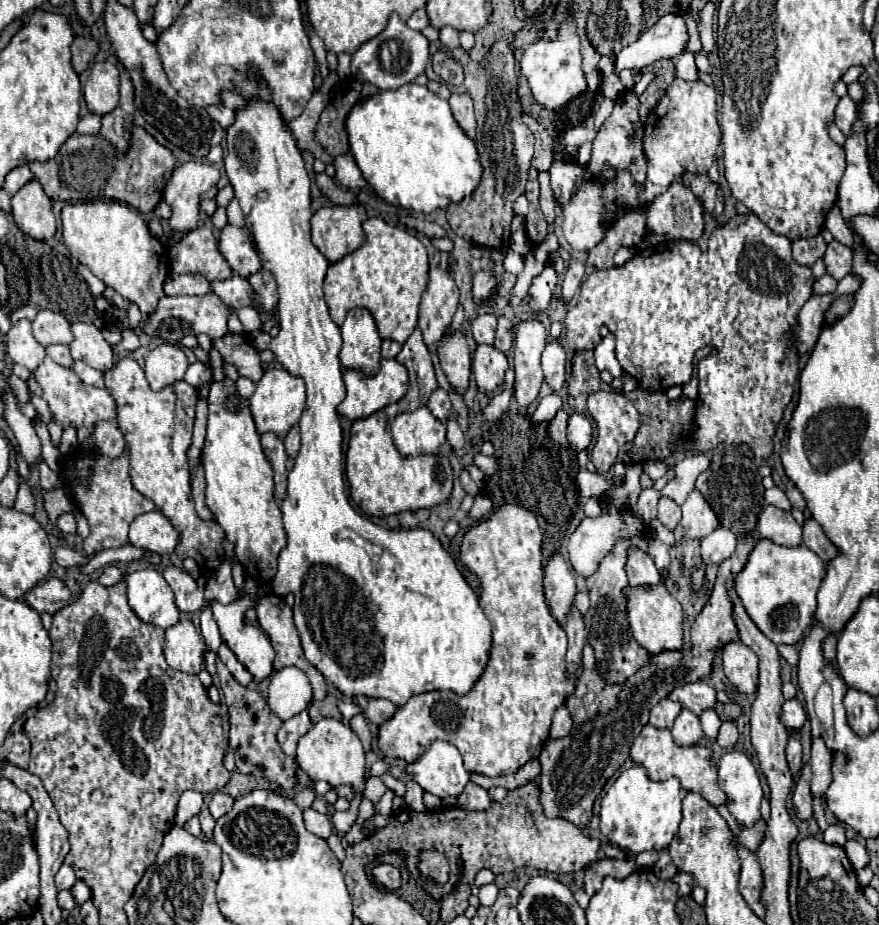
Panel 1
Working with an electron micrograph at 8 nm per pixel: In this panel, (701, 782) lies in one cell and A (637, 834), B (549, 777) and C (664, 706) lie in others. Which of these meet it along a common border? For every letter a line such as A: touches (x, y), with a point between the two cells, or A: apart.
A: touches (661, 781)
B: touches (634, 740)
C: touches (657, 727)

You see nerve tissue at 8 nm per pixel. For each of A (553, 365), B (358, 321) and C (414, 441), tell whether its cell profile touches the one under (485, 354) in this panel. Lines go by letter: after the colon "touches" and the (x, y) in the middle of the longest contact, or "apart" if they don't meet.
A: apart
B: apart
C: apart

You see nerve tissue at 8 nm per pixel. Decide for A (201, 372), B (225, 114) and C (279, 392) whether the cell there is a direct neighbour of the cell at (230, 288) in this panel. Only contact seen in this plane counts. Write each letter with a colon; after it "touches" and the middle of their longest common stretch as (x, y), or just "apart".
A: apart
B: apart
C: apart

